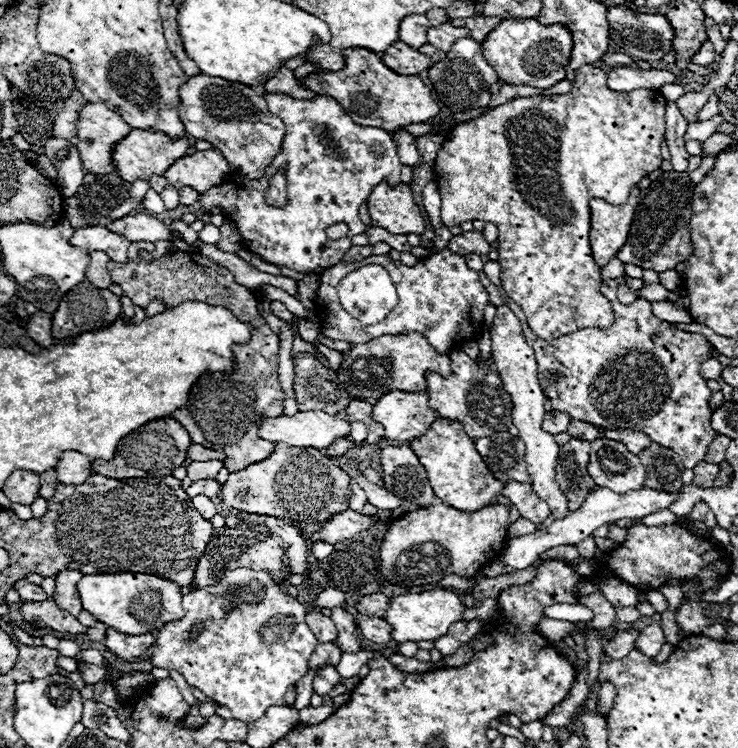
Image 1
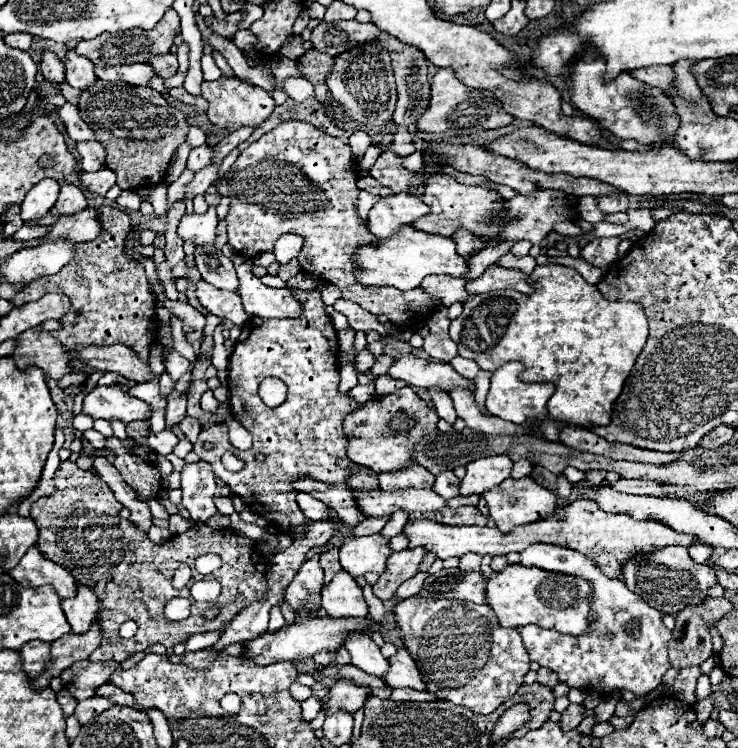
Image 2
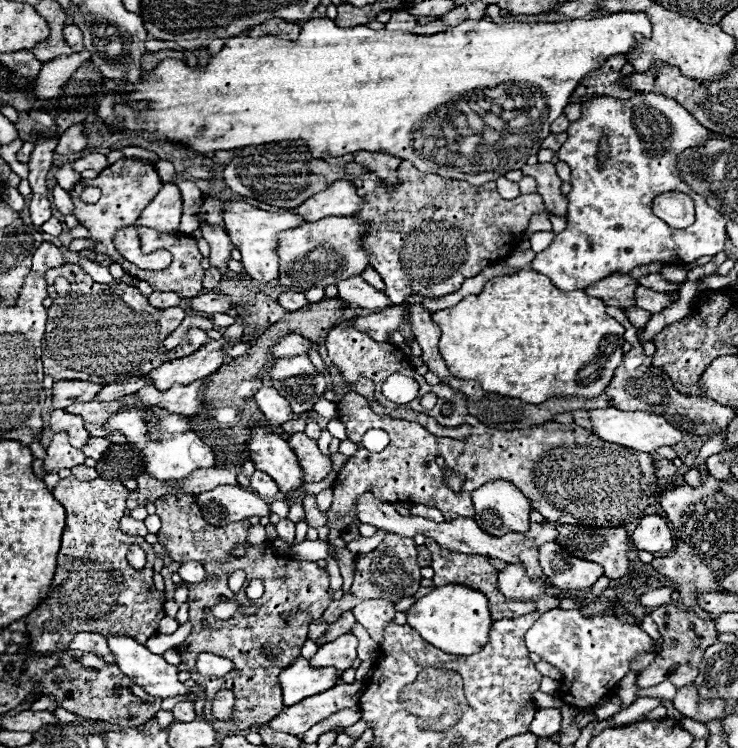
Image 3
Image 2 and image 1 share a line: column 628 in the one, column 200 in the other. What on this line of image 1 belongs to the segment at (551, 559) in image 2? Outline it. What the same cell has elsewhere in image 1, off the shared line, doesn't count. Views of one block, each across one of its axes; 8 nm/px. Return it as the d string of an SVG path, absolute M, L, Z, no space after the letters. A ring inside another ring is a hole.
M248 568L224 572L216 586L204 590L190 590L182 598L184 618L174 620L158 630L152 646L152 666L178 670L186 682L218 704L226 706L236 720L246 724L264 716L270 706L284 706L284 694L290 684L300 680L308 672L308 660L318 646L304 616L304 606L288 598L284 588L272 580L268 572L256 572Z

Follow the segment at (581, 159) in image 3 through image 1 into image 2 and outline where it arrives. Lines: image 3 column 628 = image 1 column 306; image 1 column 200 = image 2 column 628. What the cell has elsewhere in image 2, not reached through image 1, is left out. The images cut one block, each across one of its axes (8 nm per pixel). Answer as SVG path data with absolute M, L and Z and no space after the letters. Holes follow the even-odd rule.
M628 194L620 196L620 198L612 198L612 196L600 196L598 198L598 206L604 214L616 214L616 212L626 212L630 206L630 198Z

